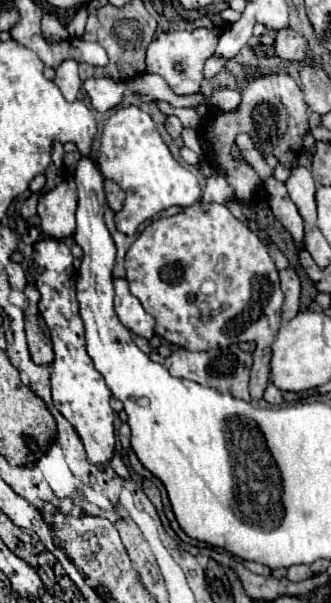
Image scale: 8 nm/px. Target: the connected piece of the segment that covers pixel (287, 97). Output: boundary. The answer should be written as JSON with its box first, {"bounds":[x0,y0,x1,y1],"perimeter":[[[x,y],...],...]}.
{"bounds":[211,73,309,201],"perimeter":[[[275,73],[275,75],[265,75],[259,77],[257,81],[249,83],[243,93],[243,101],[239,109],[231,113],[219,113],[213,123],[211,123],[211,145],[215,153],[215,161],[225,169],[229,183],[235,187],[237,199],[239,201],[249,201],[253,199],[255,191],[261,187],[261,177],[255,173],[255,169],[239,161],[231,155],[231,147],[235,143],[235,137],[239,133],[247,133],[253,137],[253,143],[259,147],[259,153],[275,155],[277,161],[283,167],[293,167],[297,165],[297,157],[303,149],[303,135],[309,131],[309,113],[307,113],[307,103],[303,101],[303,91],[295,83],[293,77],[287,73]]]}

